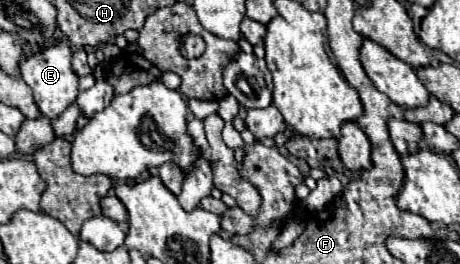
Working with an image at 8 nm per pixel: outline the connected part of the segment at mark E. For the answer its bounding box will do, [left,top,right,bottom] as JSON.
[20,41,78,119]

